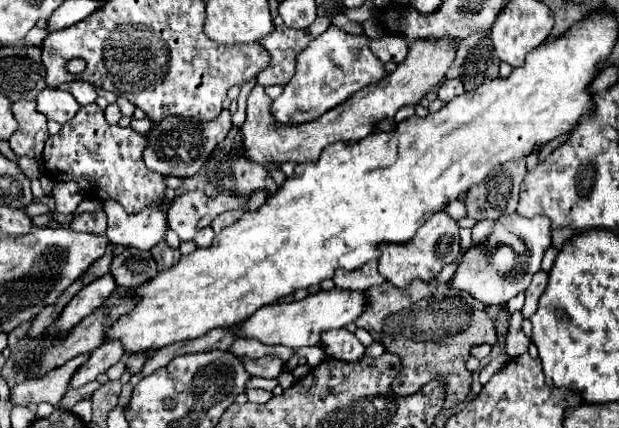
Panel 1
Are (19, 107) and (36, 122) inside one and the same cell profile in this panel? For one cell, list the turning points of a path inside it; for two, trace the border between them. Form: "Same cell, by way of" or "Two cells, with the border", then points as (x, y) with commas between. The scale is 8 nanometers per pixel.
Same cell, by way of (26, 117)

